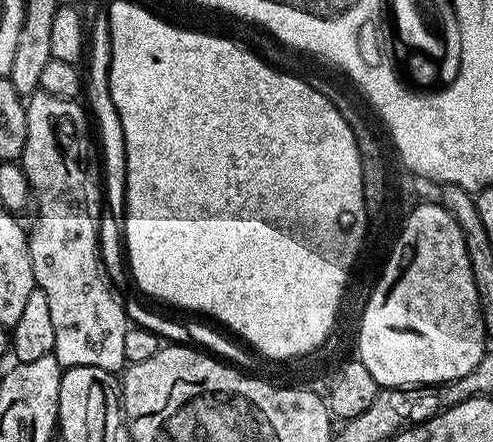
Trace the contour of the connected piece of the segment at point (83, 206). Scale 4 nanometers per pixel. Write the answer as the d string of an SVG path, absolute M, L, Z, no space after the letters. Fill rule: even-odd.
M38 90L34 95L26 100L27 105L27 132L25 133L25 149L21 166L27 174L27 180L31 186L33 196L33 212L35 211L35 228L30 228L29 242L31 245L31 264L33 265L33 277L35 286L41 293L45 293L45 298L49 301L49 318L53 320L53 337L55 338L55 350L53 352L55 360L59 366L66 369L73 366L97 366L98 369L119 373L124 370L127 358L125 357L125 333L129 326L127 308L124 300L119 300L115 296L112 280L109 278L107 269L103 265L101 252L99 249L99 221L101 210L105 203L105 191L101 186L101 159L97 154L97 143L91 140L93 127L87 124L87 115L83 112L82 102L73 99L62 99L53 97L49 93Z

